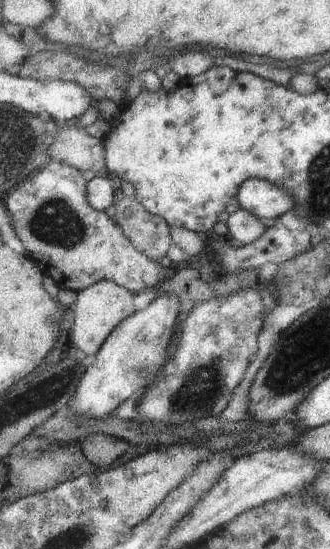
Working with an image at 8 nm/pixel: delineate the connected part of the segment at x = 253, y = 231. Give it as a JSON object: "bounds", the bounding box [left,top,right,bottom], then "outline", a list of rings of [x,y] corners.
{"bounds":[225,208,266,246],"outline":[[[241,208],[231,213],[225,223],[228,227],[227,237],[245,246],[258,241],[266,231],[257,215]]]}

